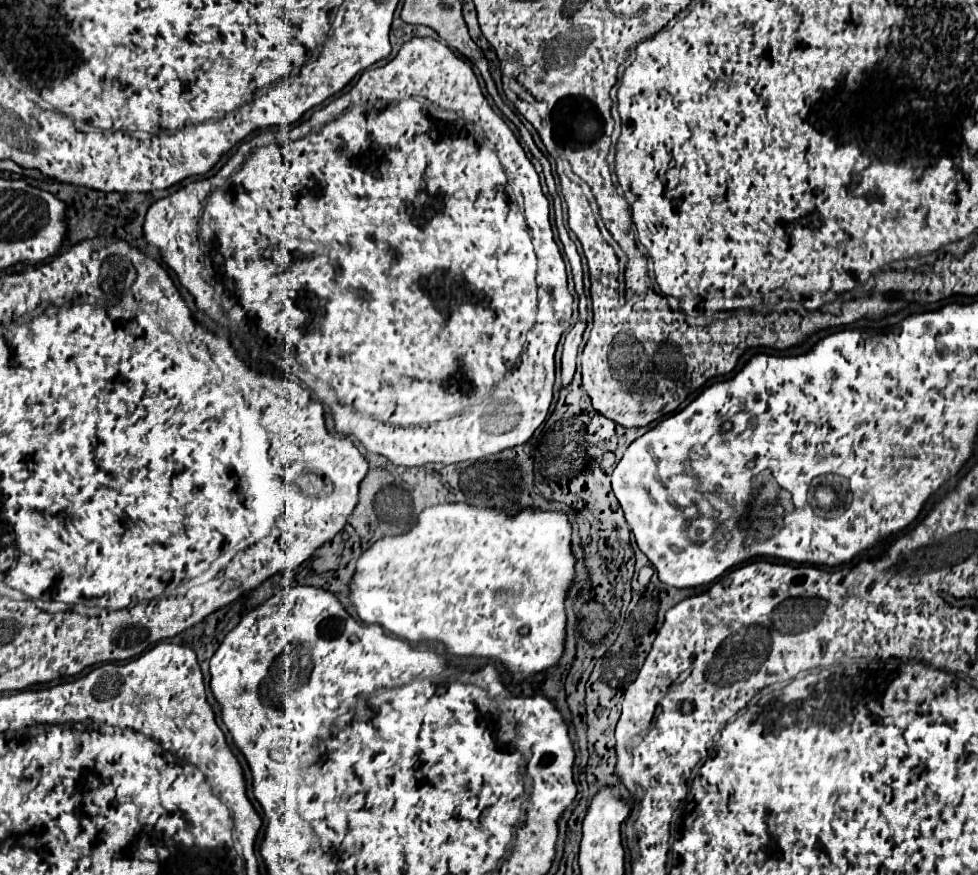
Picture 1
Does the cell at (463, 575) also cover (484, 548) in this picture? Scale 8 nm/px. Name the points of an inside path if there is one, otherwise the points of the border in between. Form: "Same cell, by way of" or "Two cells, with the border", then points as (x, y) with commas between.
Same cell, by way of (459, 563)

